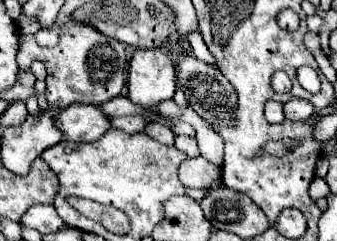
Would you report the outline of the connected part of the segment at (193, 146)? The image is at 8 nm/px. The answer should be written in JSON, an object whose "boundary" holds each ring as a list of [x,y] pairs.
{"boundary":[[[177,135],[175,137],[175,147],[179,151],[183,151],[187,157],[199,157],[199,149],[197,149],[197,141],[193,137],[185,137],[185,135]]]}

